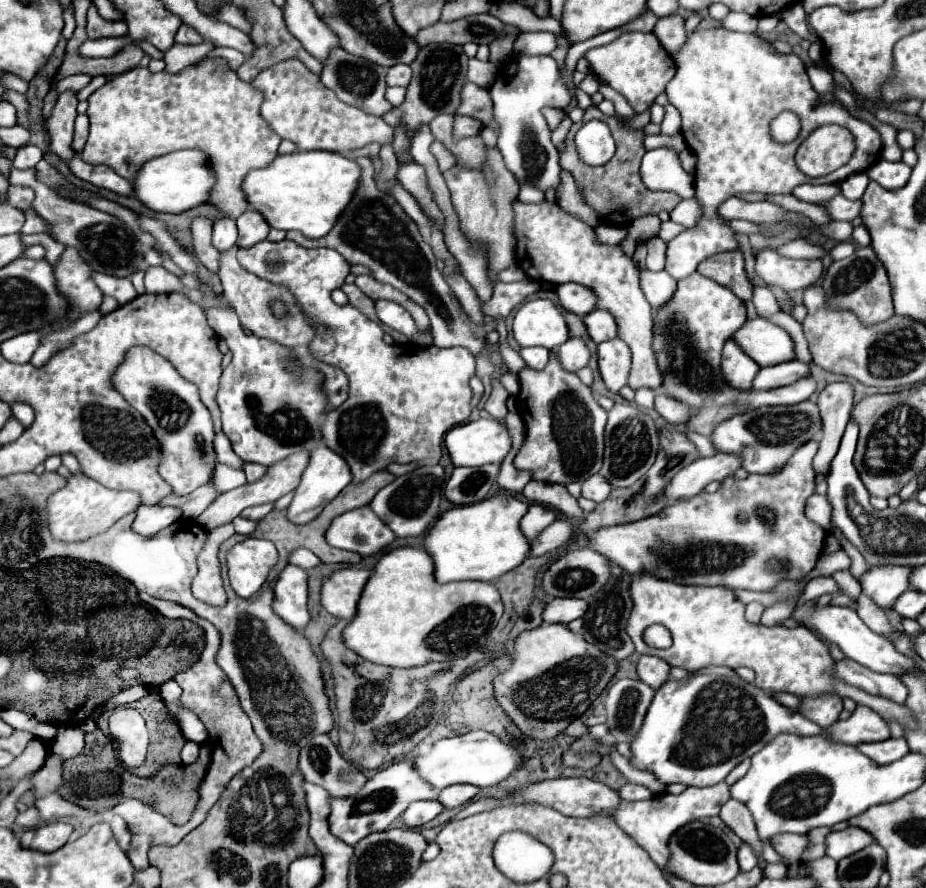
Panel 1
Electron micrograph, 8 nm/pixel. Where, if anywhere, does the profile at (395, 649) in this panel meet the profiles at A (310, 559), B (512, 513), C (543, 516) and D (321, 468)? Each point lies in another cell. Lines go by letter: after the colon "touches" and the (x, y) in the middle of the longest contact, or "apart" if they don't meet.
A: apart
B: touches (450, 581)
C: apart
D: apart

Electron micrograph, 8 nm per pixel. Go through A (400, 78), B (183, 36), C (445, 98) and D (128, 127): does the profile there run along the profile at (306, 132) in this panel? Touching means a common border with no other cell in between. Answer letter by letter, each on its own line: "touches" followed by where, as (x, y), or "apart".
A: apart
B: apart
C: touches (387, 123)
D: touches (260, 112)

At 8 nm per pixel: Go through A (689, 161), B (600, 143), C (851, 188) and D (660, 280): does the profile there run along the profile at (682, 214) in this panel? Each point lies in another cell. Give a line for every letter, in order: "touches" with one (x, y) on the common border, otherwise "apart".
A: apart
B: apart
C: apart
D: apart

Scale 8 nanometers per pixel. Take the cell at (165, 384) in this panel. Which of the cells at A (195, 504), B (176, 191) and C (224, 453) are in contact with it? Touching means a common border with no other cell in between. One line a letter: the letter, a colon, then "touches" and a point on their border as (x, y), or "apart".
A: touches (199, 485)
B: apart
C: touches (214, 448)

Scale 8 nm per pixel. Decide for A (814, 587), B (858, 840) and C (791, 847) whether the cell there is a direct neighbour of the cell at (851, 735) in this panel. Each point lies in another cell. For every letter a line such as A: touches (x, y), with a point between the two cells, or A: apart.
A: apart
B: apart
C: apart

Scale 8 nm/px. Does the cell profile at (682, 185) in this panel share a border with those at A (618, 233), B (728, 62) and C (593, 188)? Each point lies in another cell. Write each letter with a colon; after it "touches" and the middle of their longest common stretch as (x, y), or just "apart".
A: apart
B: touches (693, 186)
C: touches (648, 186)

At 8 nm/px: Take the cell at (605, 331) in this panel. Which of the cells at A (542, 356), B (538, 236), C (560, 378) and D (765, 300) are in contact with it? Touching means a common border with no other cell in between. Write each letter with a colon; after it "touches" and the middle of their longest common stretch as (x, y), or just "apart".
A: apart
B: touches (613, 318)
C: apart
D: apart

